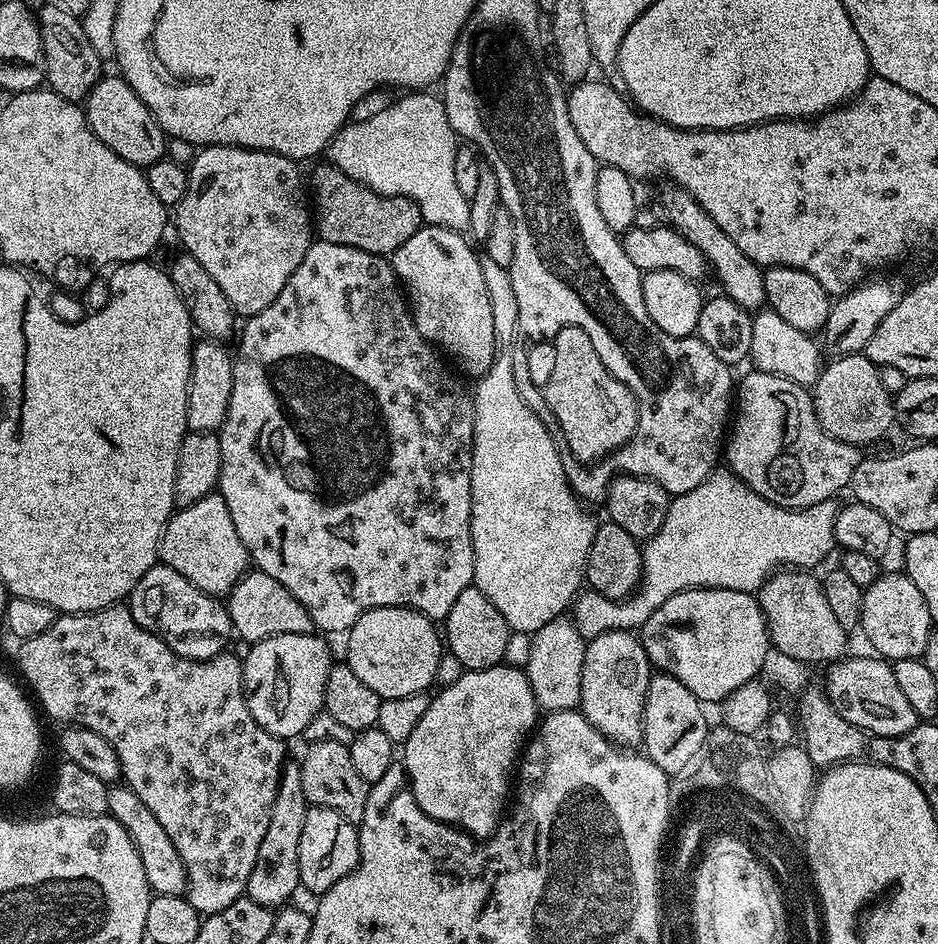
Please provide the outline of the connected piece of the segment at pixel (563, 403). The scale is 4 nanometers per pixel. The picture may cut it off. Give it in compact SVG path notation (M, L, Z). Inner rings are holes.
M563 327L552 339L552 368L542 391L558 418L572 456L579 463L593 463L627 444L637 428L636 396L621 380L614 379L581 327Z

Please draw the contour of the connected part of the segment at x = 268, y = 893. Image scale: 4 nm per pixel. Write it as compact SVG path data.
M285 763L274 798L274 806L270 810L270 826L266 826L266 838L262 838L262 846L258 846L258 862L254 862L254 870L250 870L247 899L276 910L287 905L296 888L301 887L298 842L302 838L302 822L306 822L309 807L308 799L302 794L299 763Z

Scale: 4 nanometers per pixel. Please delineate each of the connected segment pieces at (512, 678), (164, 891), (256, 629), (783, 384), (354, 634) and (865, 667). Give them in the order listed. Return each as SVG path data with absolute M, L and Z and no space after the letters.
M503 662L486 670L461 671L460 677L431 697L429 708L402 744L402 763L410 790L420 809L442 824L450 824L469 836L487 838L496 831L510 800L514 769L530 733L538 724L538 705L530 690L527 671Z
M112 786L108 789L108 811L107 815L112 816L130 834L134 846L138 850L138 858L142 858L142 870L146 870L146 882L152 887L153 893L157 896L182 896L188 890L188 875L186 866L182 866L182 858L178 858L178 850L174 850L174 842L162 830L162 825L154 814L134 794L134 790L127 786Z
M259 570L245 572L243 578L232 587L226 597L228 617L232 623L232 631L237 637L245 640L245 645L257 644L267 636L278 634L306 634L312 632L314 625L306 606L278 582L278 578L270 578L270 574Z
M748 370L741 380L739 377L734 400L734 419L726 440L726 468L746 486L750 486L754 494L783 508L809 508L818 502L839 497L839 492L851 485L854 466L858 466L862 458L861 449L834 438L821 426L805 385L795 384L774 374Z
M375 608L374 610L370 610L366 614L362 614L358 618L358 622L354 622L354 626L348 629L346 639L348 639L348 656L346 656L346 662L350 666L350 670L354 670L354 674L358 674L358 678L362 678L362 682L366 682L366 686L370 686L370 690L374 690L374 694L378 694L381 701L427 693L430 689L428 687L433 687L436 684L436 671L438 670L438 662L442 655L442 636L438 631L437 625L430 617L424 616L420 612L415 612L413 608Z
M875 655L852 656L835 661L827 669L828 684L826 691L828 701L856 728L864 729L865 733L877 732L880 736L899 738L907 736L918 723L914 706L902 694L898 681L894 678L892 664Z

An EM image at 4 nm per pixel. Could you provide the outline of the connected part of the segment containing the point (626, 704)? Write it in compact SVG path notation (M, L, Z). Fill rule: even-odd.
M619 628L591 637L584 645L578 710L607 740L620 746L639 745L644 738L646 690L652 675L652 663L635 631Z

